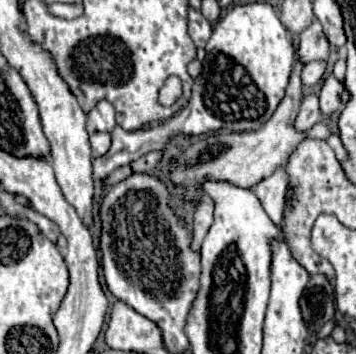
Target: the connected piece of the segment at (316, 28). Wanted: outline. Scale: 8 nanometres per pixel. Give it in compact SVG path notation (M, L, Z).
M313 21L313 25L299 33L297 57L303 65L311 61L325 61L329 57L329 41L323 37L319 21Z

